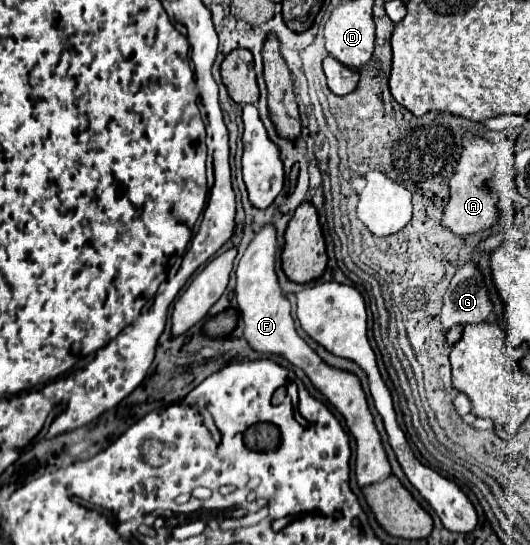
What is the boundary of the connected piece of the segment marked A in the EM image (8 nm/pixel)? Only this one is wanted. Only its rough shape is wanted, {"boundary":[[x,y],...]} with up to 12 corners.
{"boundary":[[464,135],[442,225],[454,233],[488,229],[498,193],[494,143]]}

